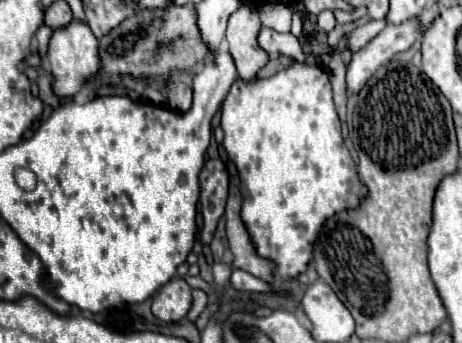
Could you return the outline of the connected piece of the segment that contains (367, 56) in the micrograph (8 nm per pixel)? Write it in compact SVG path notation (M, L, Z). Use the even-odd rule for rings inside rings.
M412 18L400 26L388 24L366 48L352 54L352 60L346 72L348 94L358 92L366 84L366 80L394 54L406 52L412 48L412 44L420 38L418 28L414 28L414 20L418 18Z

